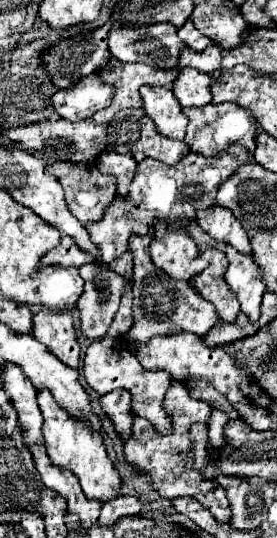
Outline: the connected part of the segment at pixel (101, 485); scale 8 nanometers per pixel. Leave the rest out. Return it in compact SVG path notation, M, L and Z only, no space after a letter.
M39 389L37 401L39 401L41 413L45 419L43 433L45 433L47 455L51 459L51 463L59 469L75 473L87 499L107 503L111 499L121 497L121 477L115 471L115 467L109 465L109 457L105 453L105 447L101 445L101 437L97 437L97 433L89 433L89 429L85 429L85 425L77 425L77 421L73 421L73 417L69 417L57 405L57 401L53 401L53 395L47 389Z

